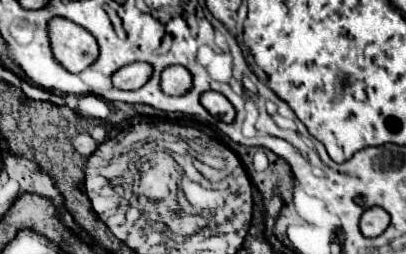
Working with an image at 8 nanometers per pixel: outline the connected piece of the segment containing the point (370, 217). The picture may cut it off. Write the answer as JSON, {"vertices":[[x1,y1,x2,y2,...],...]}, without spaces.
{"vertices":[[379,206,365,210,361,216,361,222,359,222,359,230,367,238,377,238,379,234,383,234,387,230,387,226,389,226,389,214]]}

